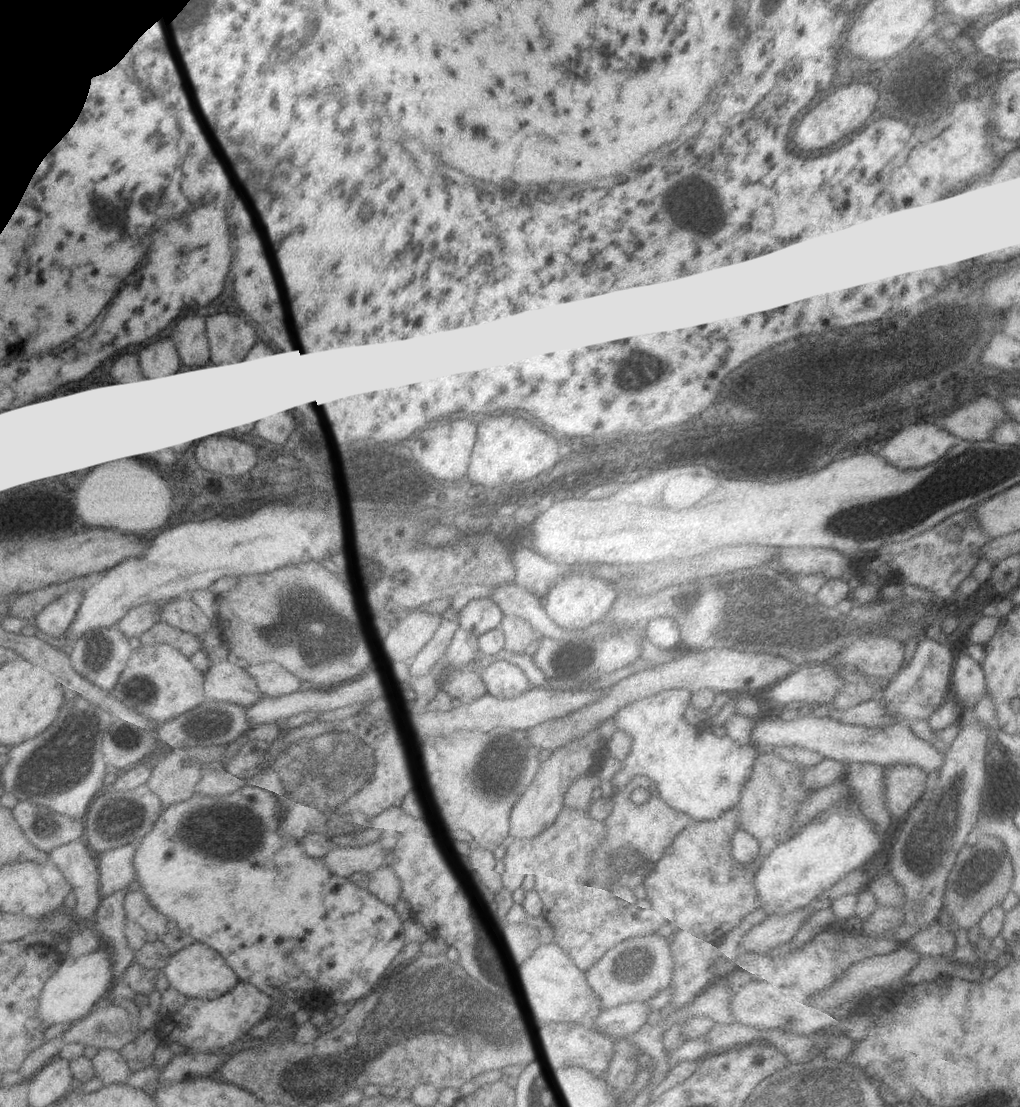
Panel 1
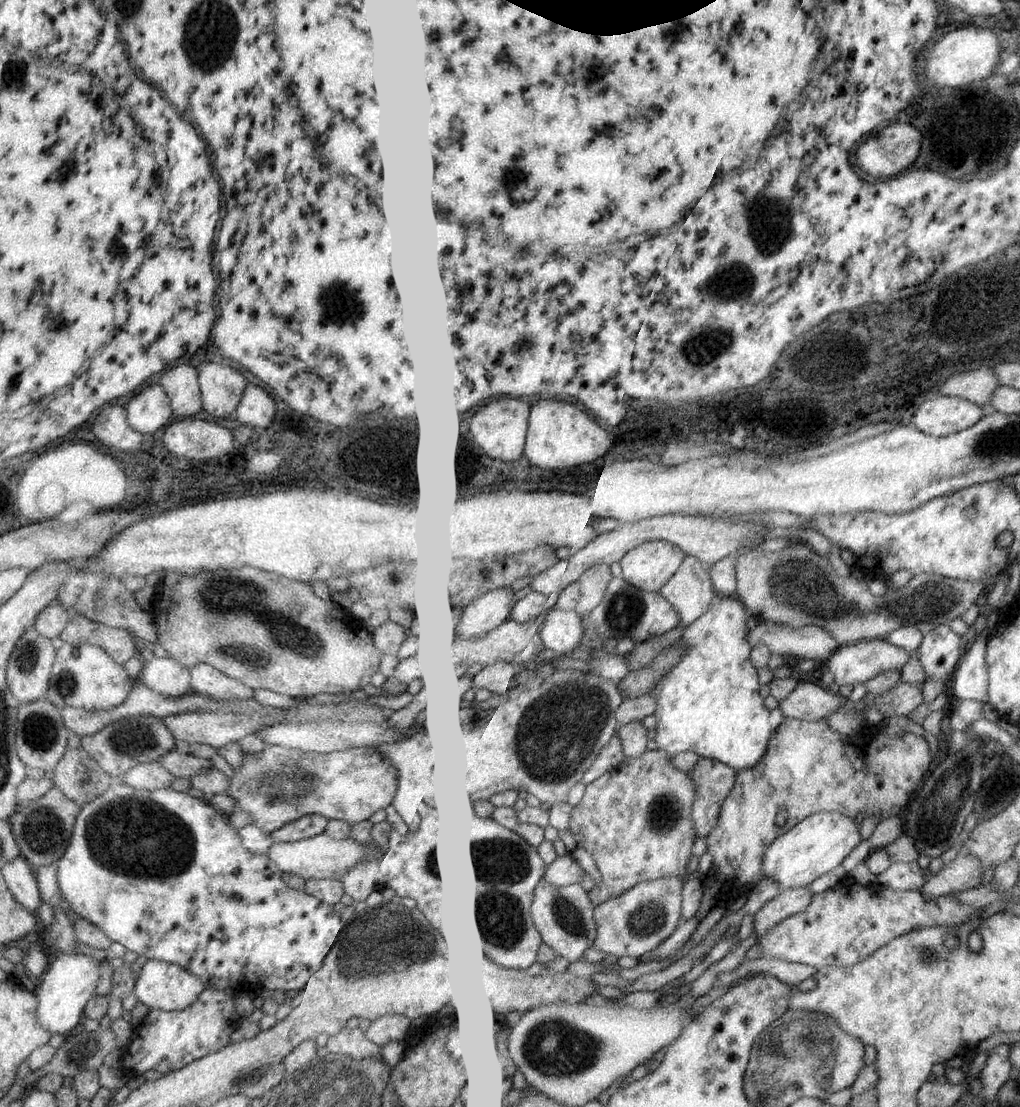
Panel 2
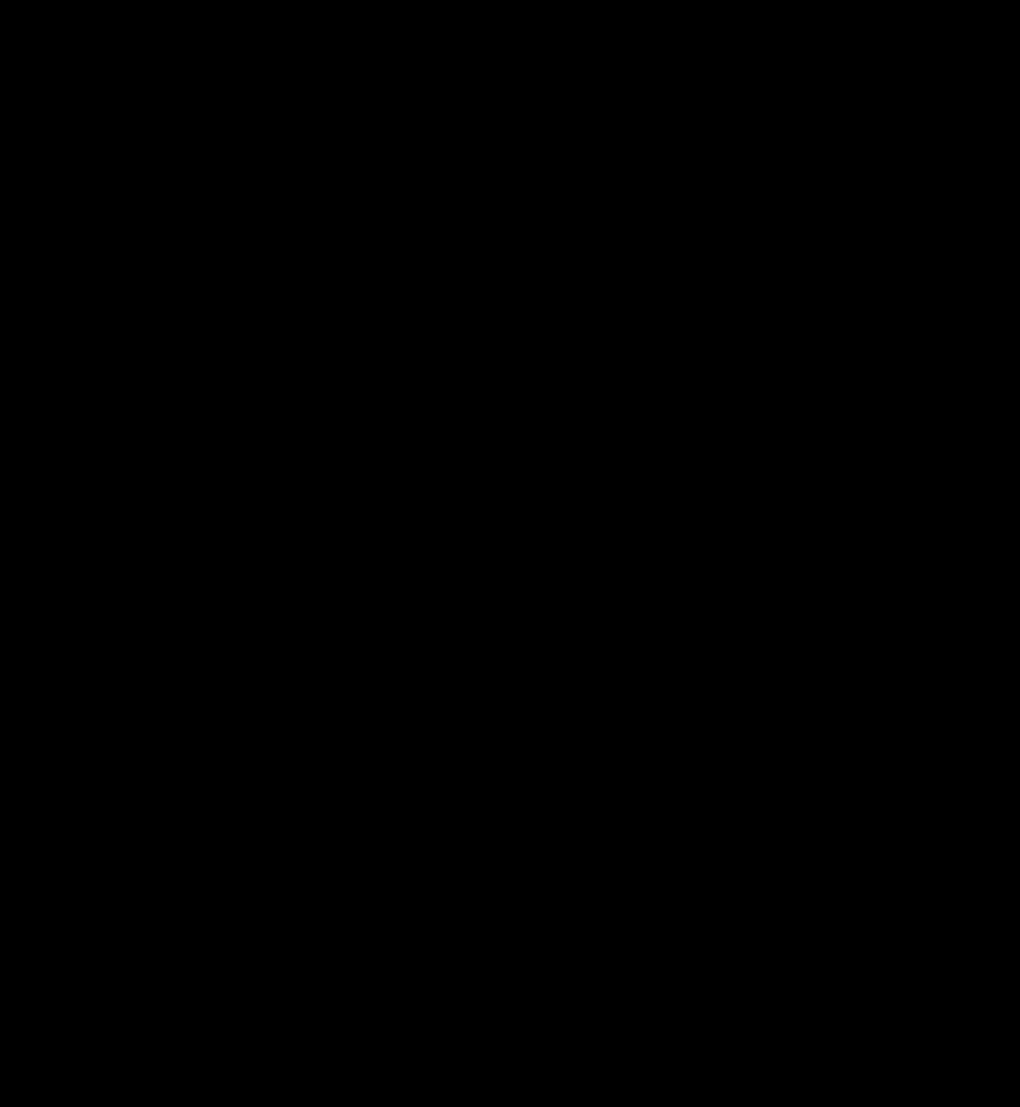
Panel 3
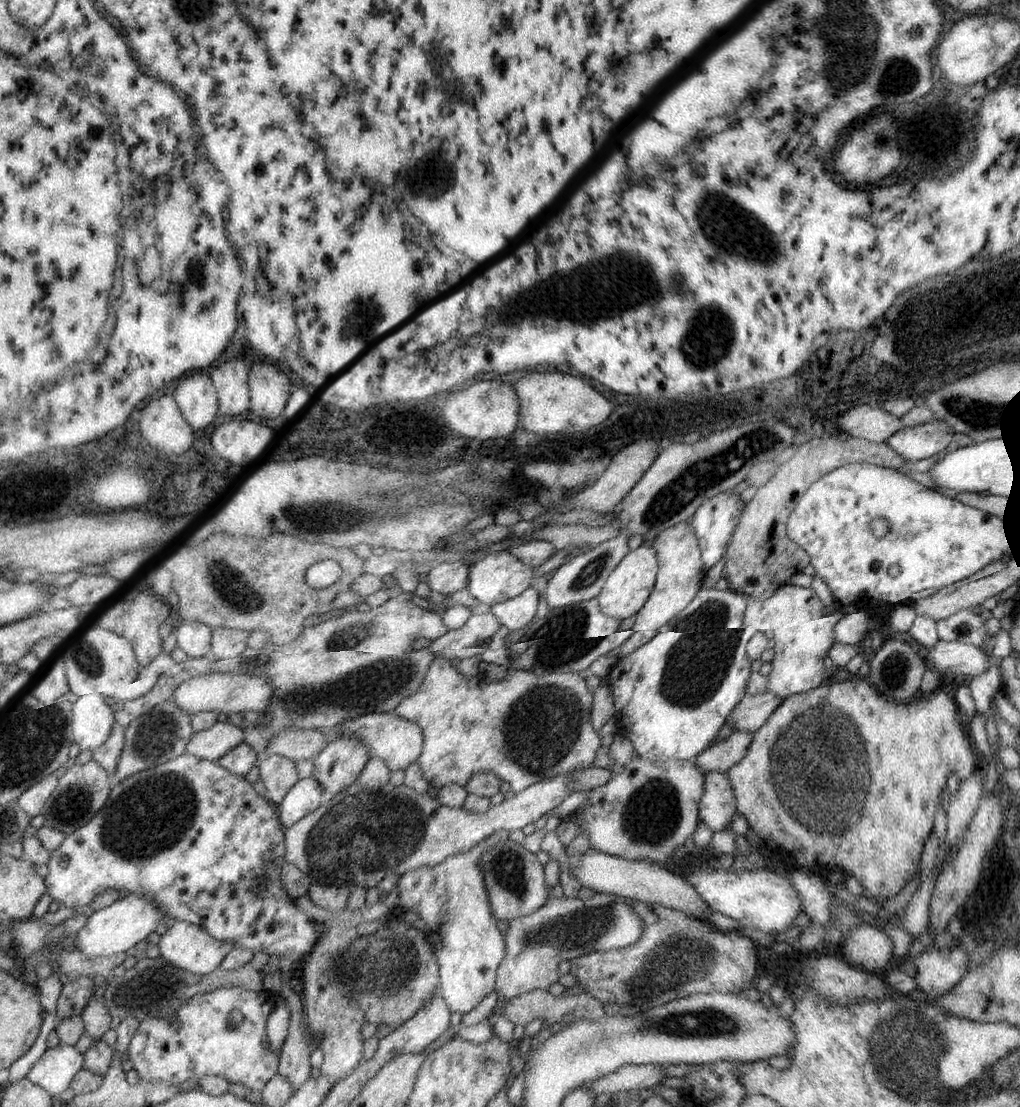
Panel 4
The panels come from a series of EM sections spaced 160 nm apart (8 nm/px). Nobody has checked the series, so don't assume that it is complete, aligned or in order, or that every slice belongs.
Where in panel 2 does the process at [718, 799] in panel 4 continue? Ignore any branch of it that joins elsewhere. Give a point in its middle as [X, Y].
[713, 782]

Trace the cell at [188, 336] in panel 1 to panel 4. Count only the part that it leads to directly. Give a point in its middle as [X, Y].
[231, 380]

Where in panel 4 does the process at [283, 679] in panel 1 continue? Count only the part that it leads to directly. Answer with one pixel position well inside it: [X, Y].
[228, 644]

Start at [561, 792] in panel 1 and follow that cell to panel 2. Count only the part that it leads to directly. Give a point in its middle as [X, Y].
[610, 757]

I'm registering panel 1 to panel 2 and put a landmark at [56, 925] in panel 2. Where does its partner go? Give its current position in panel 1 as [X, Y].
[104, 903]

